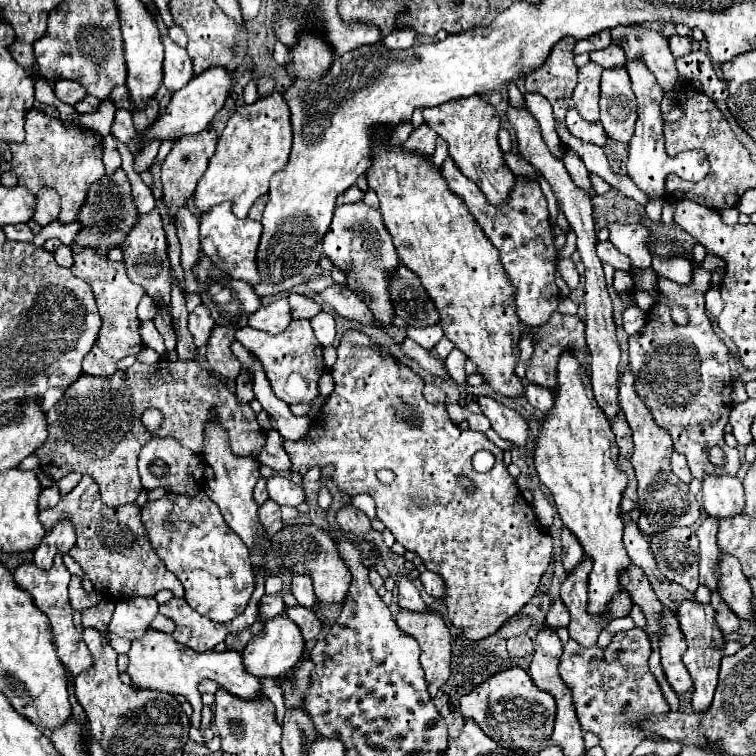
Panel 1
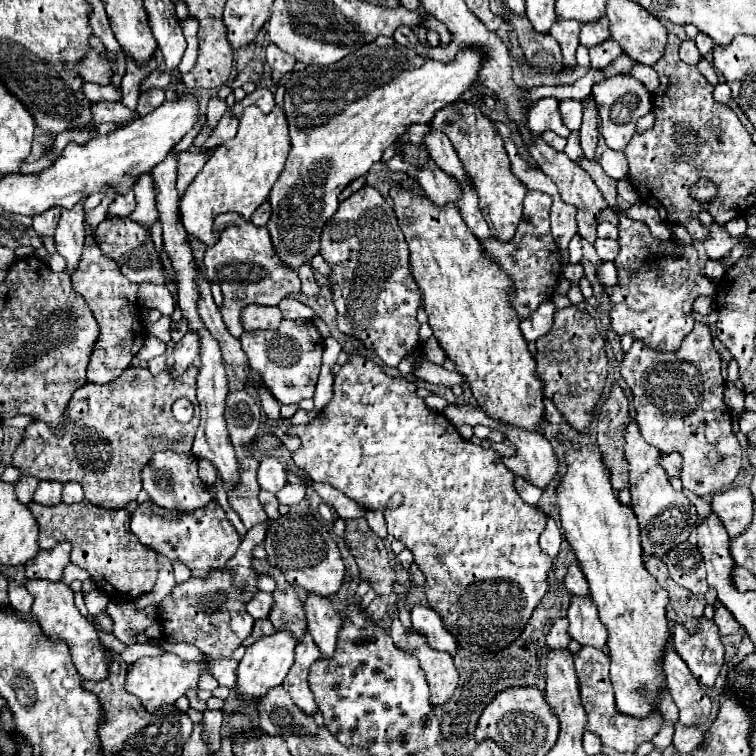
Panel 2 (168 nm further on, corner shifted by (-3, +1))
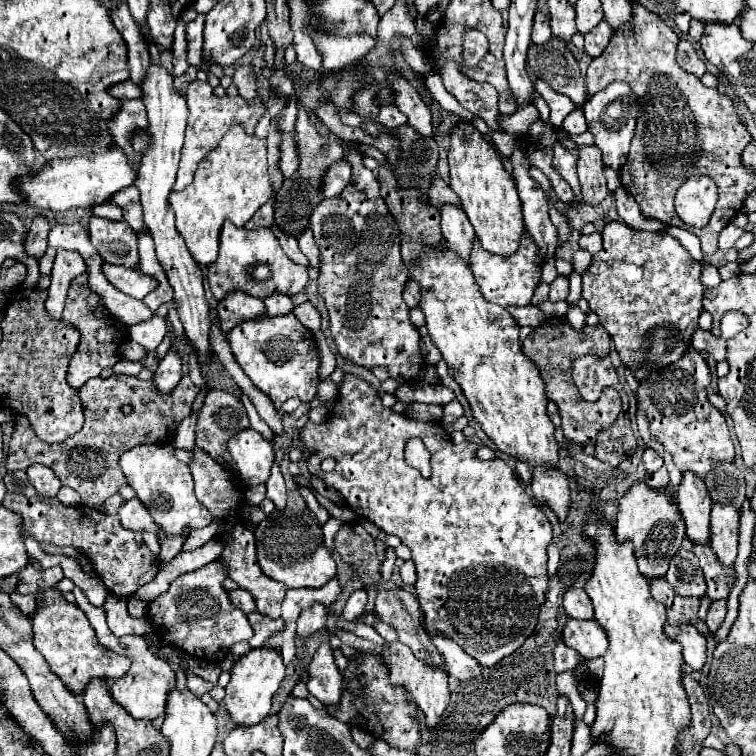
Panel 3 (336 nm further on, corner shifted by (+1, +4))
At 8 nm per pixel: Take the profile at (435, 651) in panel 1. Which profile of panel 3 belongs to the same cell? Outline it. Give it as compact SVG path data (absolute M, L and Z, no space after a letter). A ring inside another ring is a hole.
M394 641L394 643L390 645L388 653L390 653L390 681L392 681L392 685L400 685L402 689L408 691L412 703L416 703L416 707L424 713L424 717L426 717L426 727L428 727L428 729L434 729L436 723L440 721L444 709L448 707L448 701L450 701L448 673L424 665L424 663L422 663L420 659L416 659L414 653L412 653L406 645L402 645L400 641Z

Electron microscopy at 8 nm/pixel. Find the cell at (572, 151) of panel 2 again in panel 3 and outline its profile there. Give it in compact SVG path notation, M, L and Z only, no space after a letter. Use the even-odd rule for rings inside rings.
M576 107L576 109L564 119L562 127L564 127L568 133L572 133L572 135L580 135L580 133L584 133L584 131L586 131L586 121L584 121L584 113L582 113L582 109Z

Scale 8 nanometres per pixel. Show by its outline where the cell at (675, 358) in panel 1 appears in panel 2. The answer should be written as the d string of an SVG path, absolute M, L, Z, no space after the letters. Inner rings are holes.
M696 322L696 328L684 338L682 348L676 352L656 352L654 348L648 348L644 342L634 340L632 348L624 354L624 360L620 362L620 372L626 384L632 390L634 396L634 408L636 408L636 420L640 424L640 432L644 440L660 452L680 452L682 454L682 484L684 488L692 490L698 496L716 494L730 486L734 478L740 472L740 460L742 460L742 448L738 438L732 434L732 414L730 408L724 402L724 378L720 370L722 358L712 346L712 334L710 326L704 322Z

